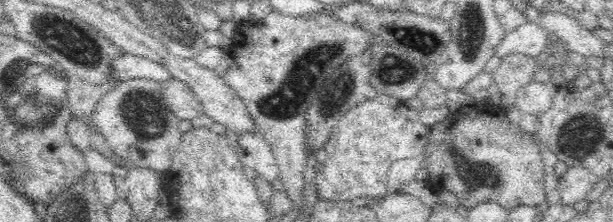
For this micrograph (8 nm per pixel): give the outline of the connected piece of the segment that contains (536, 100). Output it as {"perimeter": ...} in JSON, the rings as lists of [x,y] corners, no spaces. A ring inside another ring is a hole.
{"perimeter":[[[530,81],[517,92],[515,106],[520,111],[534,114],[538,118],[552,106],[556,94],[557,88],[554,87],[552,81],[549,83]]]}

